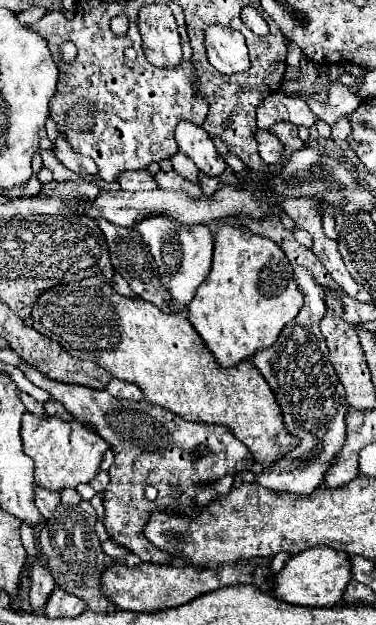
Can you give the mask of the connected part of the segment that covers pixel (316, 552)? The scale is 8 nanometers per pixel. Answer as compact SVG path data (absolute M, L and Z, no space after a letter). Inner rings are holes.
M313 546L285 562L285 566L275 574L275 586L271 594L277 600L297 606L335 606L341 602L349 580L351 564L347 564L347 554L323 546Z

